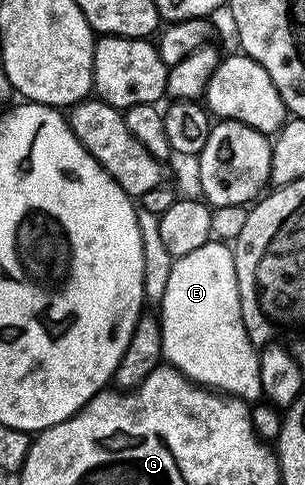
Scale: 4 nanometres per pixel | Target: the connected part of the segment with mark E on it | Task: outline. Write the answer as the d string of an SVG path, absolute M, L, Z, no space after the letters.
M210 239L203 243L203 247L191 251L191 255L178 257L172 264L165 277L165 290L161 293L161 313L159 312L164 360L190 381L196 381L204 388L240 397L246 403L256 402L261 397L259 356L243 327L232 248L224 241Z

